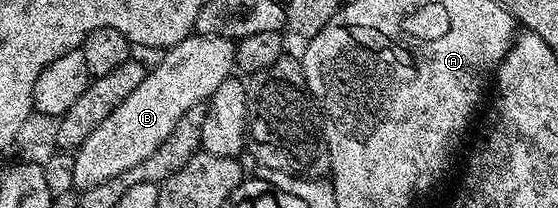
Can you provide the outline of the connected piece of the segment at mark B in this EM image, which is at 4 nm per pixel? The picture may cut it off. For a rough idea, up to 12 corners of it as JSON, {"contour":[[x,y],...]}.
{"contour":[[232,39],[164,53],[74,151],[82,192],[141,164],[235,70]]}

